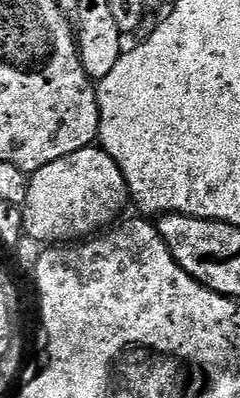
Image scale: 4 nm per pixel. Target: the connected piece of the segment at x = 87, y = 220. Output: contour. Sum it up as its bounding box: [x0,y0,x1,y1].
[20,146,127,244]

